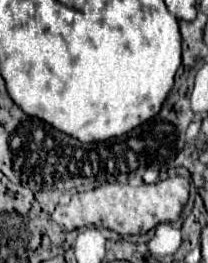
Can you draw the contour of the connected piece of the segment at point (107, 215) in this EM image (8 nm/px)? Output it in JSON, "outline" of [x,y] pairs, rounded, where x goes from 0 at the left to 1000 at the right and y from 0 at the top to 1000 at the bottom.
{"outline":[[[683,635],[620,665],[611,696],[495,696],[438,719],[370,719],[322,779],[264,787],[255,840],[303,878],[351,878],[399,856],[457,856],[563,878],[572,894],[688,894],[764,848],[851,840],[909,757],[909,696],[889,673],[774,684],[760,662],[764,635]]]}

